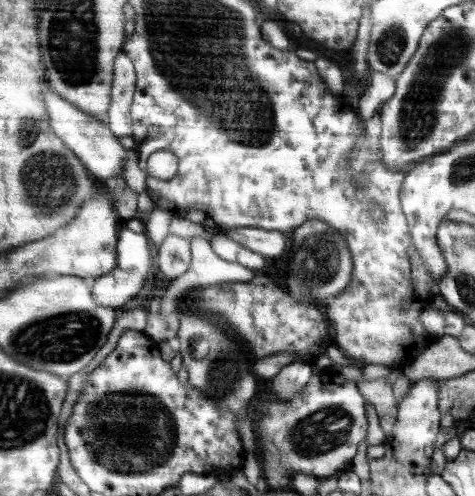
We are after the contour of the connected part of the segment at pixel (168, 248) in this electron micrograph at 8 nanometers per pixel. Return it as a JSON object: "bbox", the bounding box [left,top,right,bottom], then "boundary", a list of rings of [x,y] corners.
{"bbox":[157,234,192,281],"boundary":[[[169,234],[158,248],[157,266],[162,274],[171,281],[181,277],[192,261],[192,250],[189,239],[184,239],[175,234]]]}

